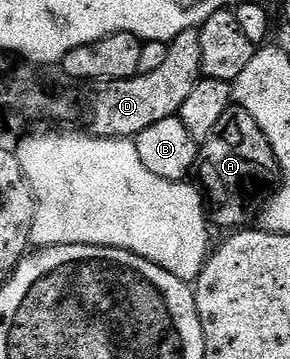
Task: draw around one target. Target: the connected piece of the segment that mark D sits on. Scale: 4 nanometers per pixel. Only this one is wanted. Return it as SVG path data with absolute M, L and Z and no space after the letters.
M196 28L187 30L179 34L179 38L168 41L168 45L167 58L163 58L163 63L156 70L126 80L111 80L102 87L105 89L98 94L93 104L92 135L102 138L136 138L143 130L147 130L147 126L155 126L155 122L163 122L163 118L171 118L180 113L183 102L187 102L191 90L195 90L198 80L202 79L199 31Z

